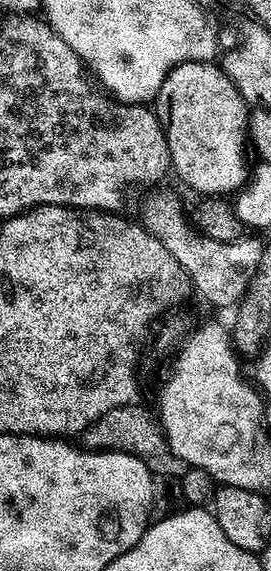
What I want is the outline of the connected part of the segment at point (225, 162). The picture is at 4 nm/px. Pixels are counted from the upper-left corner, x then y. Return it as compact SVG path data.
M194 60L178 64L165 78L153 111L163 126L171 168L200 197L238 193L249 179L249 106L218 63Z

